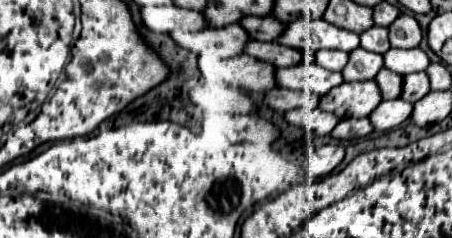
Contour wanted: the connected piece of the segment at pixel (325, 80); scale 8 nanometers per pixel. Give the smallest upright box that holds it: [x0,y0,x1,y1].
[277,64,343,96]

